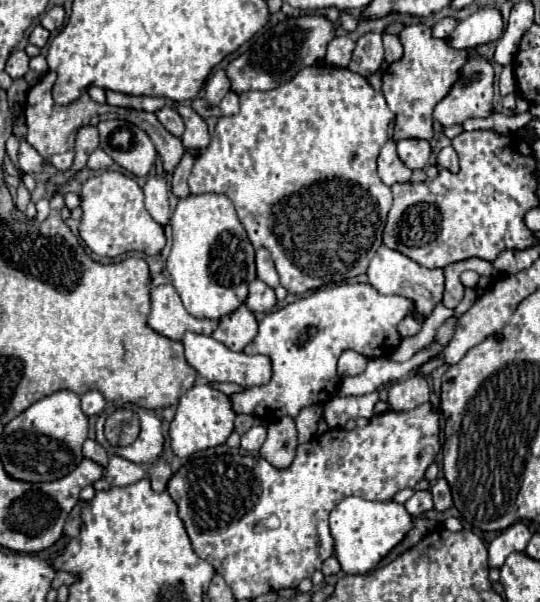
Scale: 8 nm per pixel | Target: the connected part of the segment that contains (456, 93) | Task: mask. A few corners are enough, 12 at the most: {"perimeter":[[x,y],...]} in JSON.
{"perimeter":[[463,67],[433,115],[443,127],[493,111],[493,67]]}

